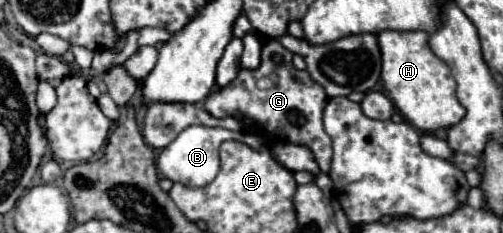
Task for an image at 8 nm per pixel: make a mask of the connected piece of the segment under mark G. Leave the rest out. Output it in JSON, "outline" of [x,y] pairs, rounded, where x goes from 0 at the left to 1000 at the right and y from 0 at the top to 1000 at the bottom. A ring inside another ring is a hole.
{"outline":[[[549,163],[529,172],[521,189],[517,283],[505,300],[477,292],[465,361],[445,369],[433,395],[417,403],[406,438],[406,464],[429,506],[449,506],[449,498],[501,506],[521,558],[533,567],[537,592],[616,635],[624,687],[636,712],[636,738],[652,747],[660,687],[660,601],[640,549],[640,472],[644,446],[652,438],[652,412],[644,378],[632,352],[624,352],[608,300],[588,300],[577,266],[581,266],[581,223],[561,206],[557,172]],[[541,232],[561,232],[565,258],[573,266],[573,292],[561,300],[561,283],[549,283],[541,266]]]}

